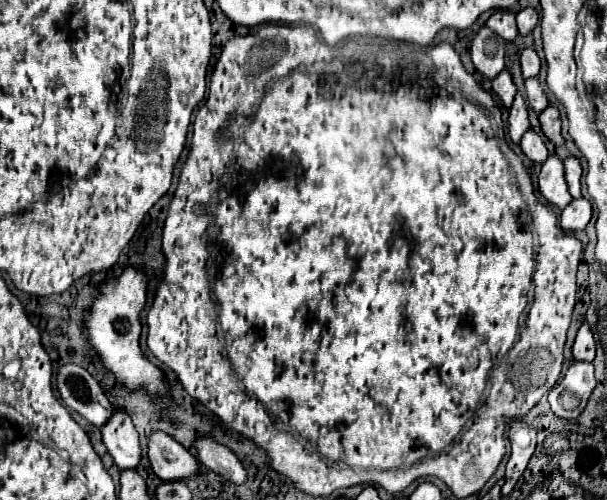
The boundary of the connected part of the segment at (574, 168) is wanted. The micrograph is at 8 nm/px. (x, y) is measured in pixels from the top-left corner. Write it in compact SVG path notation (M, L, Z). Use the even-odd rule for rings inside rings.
M568 157L564 161L566 167L566 183L568 183L568 191L574 199L580 199L580 177L582 177L582 165L576 157Z

